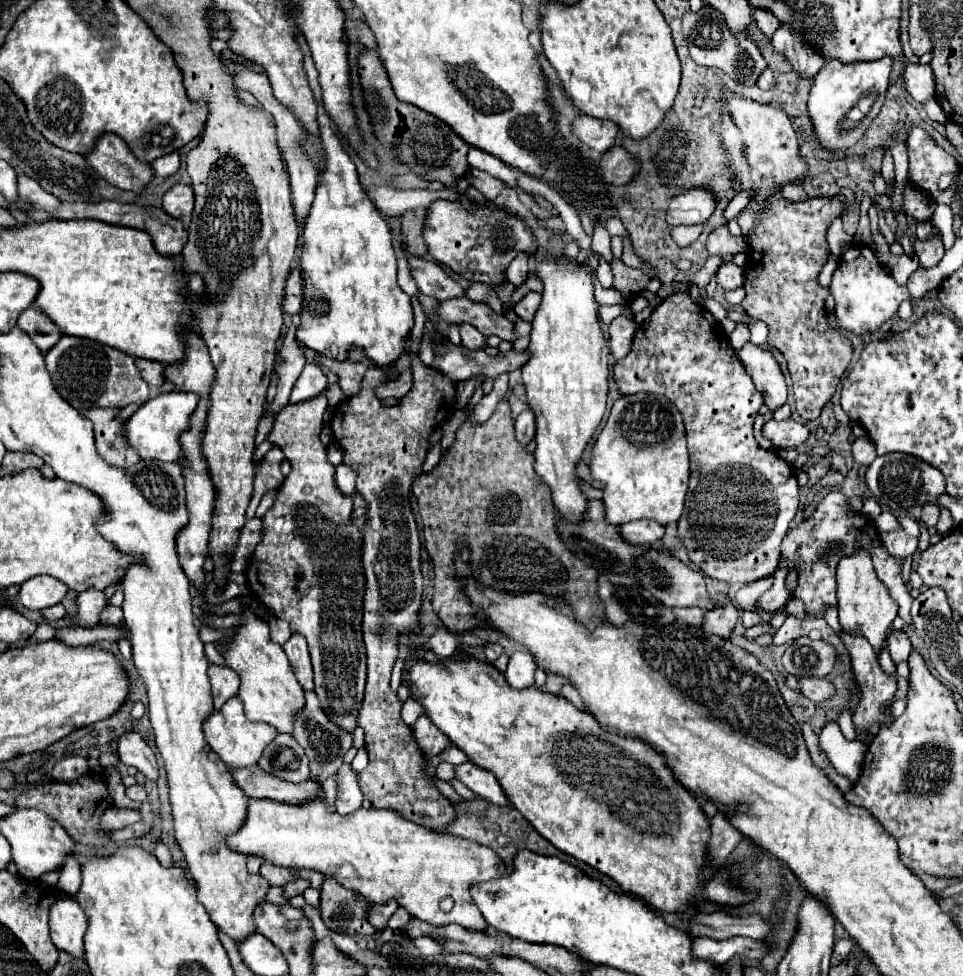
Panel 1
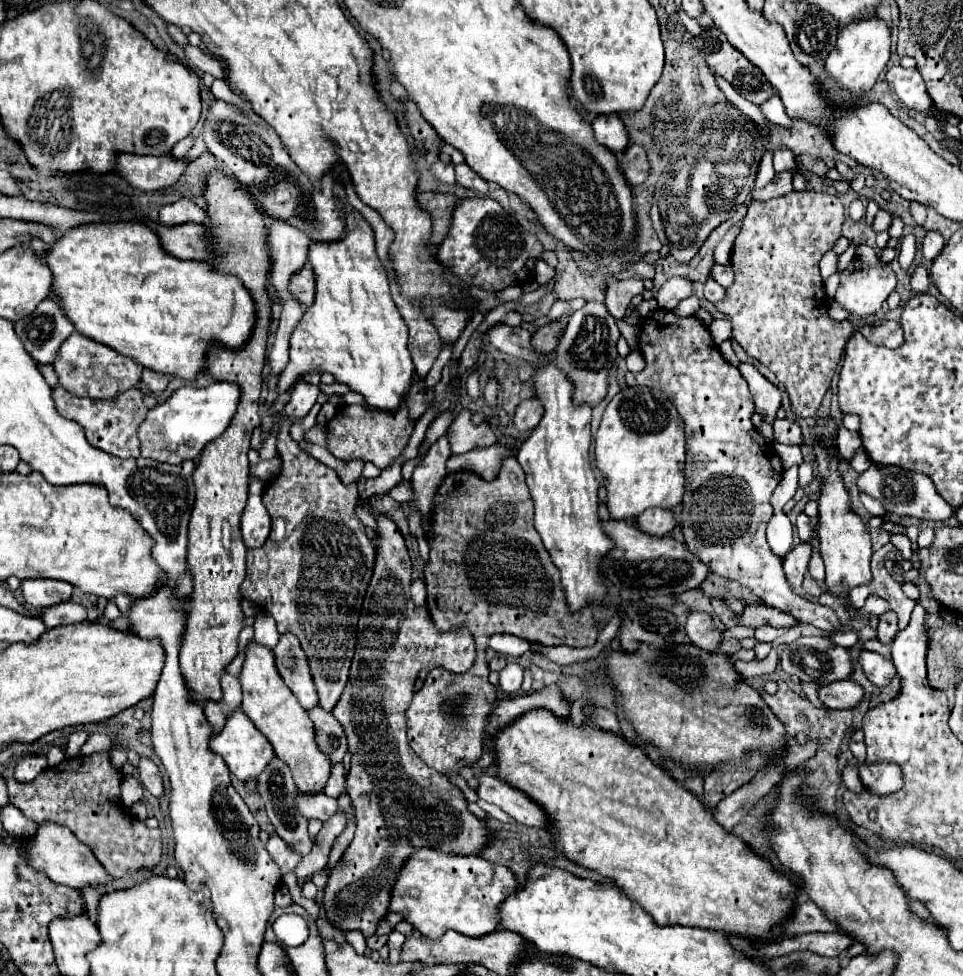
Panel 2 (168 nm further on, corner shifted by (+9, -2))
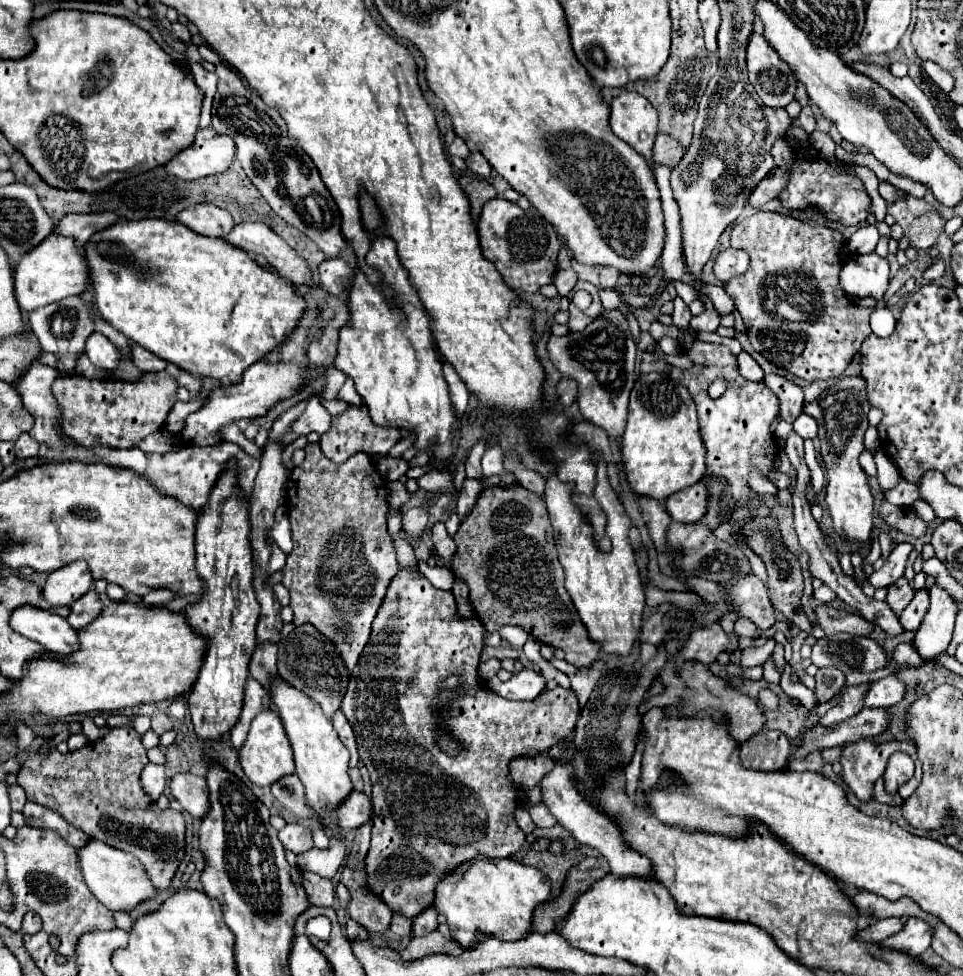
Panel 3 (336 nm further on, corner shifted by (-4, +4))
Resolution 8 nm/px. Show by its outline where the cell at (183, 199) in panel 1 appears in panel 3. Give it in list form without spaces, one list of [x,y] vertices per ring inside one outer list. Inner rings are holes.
[[[214,204],[186,208],[178,214],[178,222],[204,236],[228,236],[228,232],[234,228],[232,214]]]

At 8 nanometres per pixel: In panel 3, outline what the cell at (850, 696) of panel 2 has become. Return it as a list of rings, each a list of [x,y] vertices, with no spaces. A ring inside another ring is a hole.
[[[886,676],[878,682],[870,682],[870,694],[866,694],[868,708],[888,708],[898,704],[906,696],[906,684],[896,676]]]

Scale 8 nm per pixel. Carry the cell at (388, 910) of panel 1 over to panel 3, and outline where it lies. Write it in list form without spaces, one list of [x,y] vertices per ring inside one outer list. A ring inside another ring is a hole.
[[[434,908],[424,910],[418,918],[414,918],[414,924],[412,924],[412,930],[414,930],[416,936],[428,934],[428,932],[432,932],[436,928],[438,928],[438,912]]]

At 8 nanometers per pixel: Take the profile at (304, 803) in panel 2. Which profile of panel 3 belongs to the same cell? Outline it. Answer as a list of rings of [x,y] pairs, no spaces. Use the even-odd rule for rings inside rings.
[[[354,792],[346,800],[346,806],[342,806],[342,810],[338,810],[338,824],[350,836],[356,828],[370,822],[372,814],[374,814],[372,800],[364,792]]]

